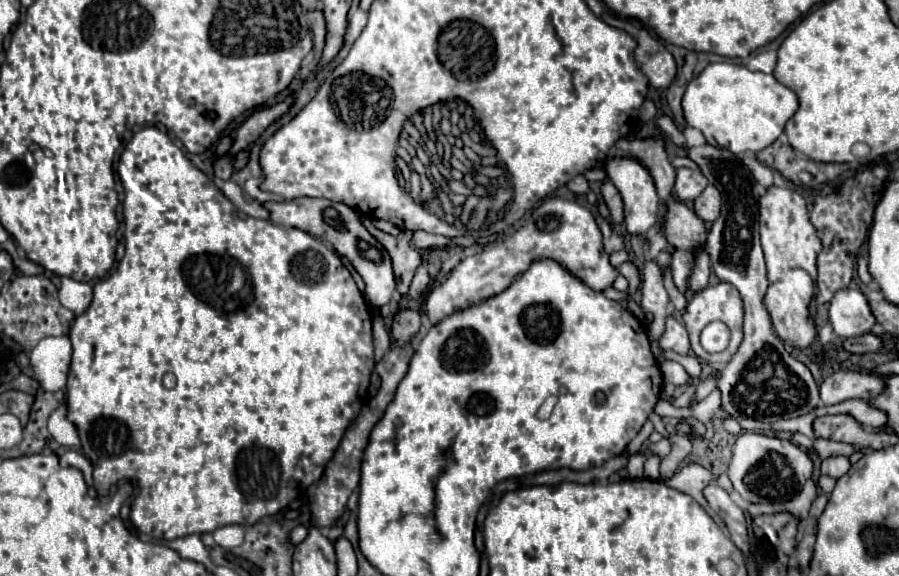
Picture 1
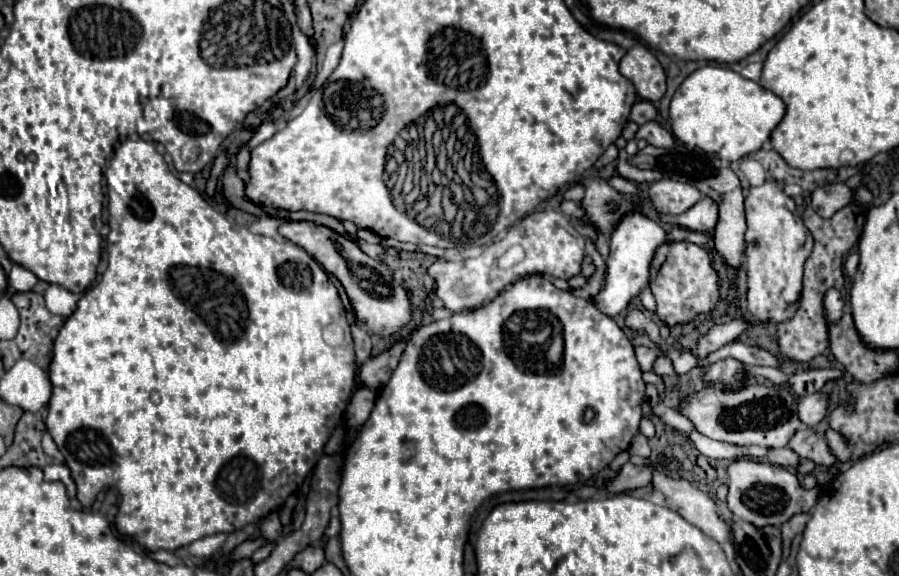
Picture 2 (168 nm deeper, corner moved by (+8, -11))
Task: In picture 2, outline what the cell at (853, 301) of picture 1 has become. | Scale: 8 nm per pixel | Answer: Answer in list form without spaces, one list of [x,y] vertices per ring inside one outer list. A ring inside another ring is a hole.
[[[830,289],[824,297],[824,311],[826,311],[826,321],[828,325],[834,325],[836,321],[840,321],[840,313],[844,311],[844,301],[840,291]]]

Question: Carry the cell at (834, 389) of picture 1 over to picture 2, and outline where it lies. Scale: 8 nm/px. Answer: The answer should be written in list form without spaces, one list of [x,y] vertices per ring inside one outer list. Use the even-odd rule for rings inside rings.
[[[812,393],[800,399],[798,417],[804,425],[816,427],[828,413],[828,393]]]

